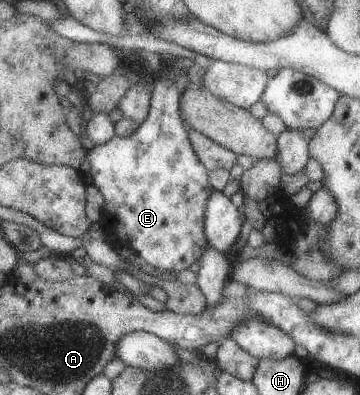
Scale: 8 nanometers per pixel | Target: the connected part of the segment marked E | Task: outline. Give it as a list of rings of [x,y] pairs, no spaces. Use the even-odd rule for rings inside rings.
[[[162,63],[152,82],[149,114],[138,124],[136,131],[126,137],[114,135],[106,143],[88,151],[89,174],[104,198],[103,223],[98,224],[101,230],[113,234],[119,244],[129,246],[148,265],[162,271],[187,269],[192,262],[199,260],[208,245],[204,233],[204,210],[213,188],[207,179],[208,170],[197,158],[178,111],[180,94],[190,84],[186,70],[172,63]]]

